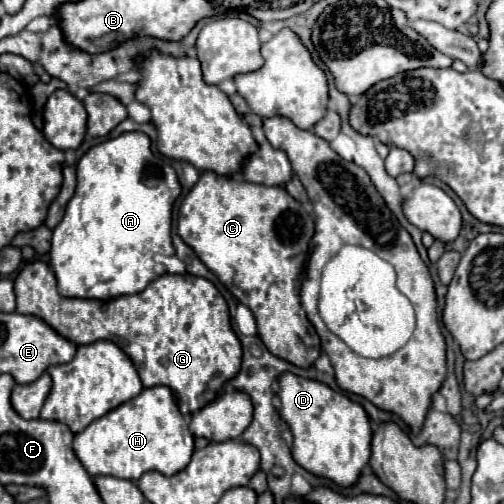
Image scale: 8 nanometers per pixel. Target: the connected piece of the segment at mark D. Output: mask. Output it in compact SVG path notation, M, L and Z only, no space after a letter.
M284 373L278 379L278 413L282 421L290 427L294 437L292 457L306 471L326 477L340 487L348 487L356 483L362 467L370 459L370 419L362 405L348 399L342 393L332 391L326 383L304 379L292 373Z

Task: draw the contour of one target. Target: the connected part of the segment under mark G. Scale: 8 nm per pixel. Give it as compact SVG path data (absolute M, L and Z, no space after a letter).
M28 263L20 275L14 281L14 293L16 293L16 311L24 315L38 317L46 321L58 335L72 341L74 345L88 345L98 339L114 341L118 347L132 359L134 367L138 369L138 375L142 379L144 387L154 385L168 385L174 393L174 399L182 411L182 415L194 415L200 411L200 407L208 405L216 395L222 393L224 385L236 371L240 371L240 359L242 359L242 347L232 331L230 313L226 299L220 295L220 291L204 277L196 277L190 273L184 275L160 275L154 279L142 293L118 297L110 303L106 303L102 311L102 301L90 301L90 299L68 299L62 297L56 291L56 277L52 269L42 263Z

